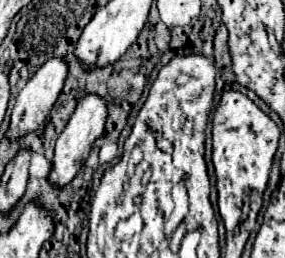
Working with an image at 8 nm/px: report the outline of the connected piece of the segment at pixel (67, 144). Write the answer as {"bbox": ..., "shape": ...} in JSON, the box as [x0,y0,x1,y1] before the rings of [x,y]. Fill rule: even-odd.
{"bbox":[49,93,107,187],"shape":[[[87,93],[77,103],[75,113],[71,115],[67,127],[63,129],[63,133],[57,139],[53,171],[49,173],[49,181],[53,181],[55,185],[63,187],[63,185],[67,185],[77,175],[77,171],[83,167],[83,163],[85,163],[93,143],[105,133],[105,121],[107,121],[107,103],[105,103],[105,99],[101,95],[97,95],[97,93]]]}

